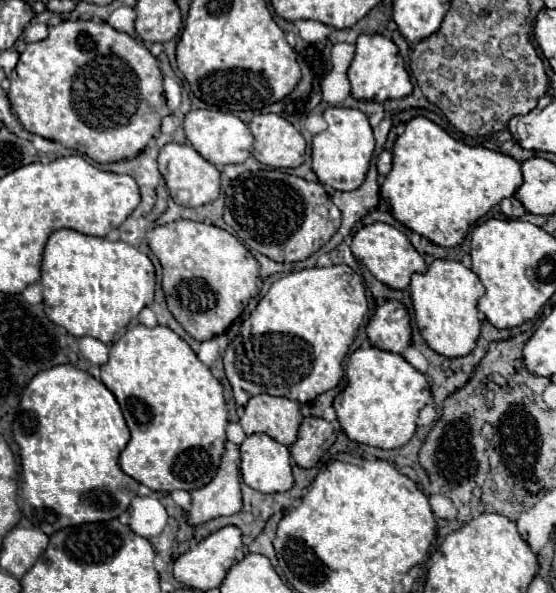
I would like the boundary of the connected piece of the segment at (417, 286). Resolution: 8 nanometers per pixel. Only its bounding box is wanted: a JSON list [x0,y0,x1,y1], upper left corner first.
[410,260,484,358]

